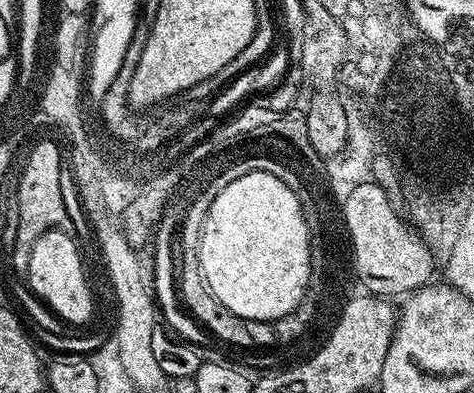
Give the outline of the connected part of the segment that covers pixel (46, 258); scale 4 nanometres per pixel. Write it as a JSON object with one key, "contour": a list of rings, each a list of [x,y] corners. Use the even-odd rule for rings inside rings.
{"contour":[[[52,230],[31,248],[31,264],[27,281],[28,289],[41,297],[49,309],[54,310],[65,322],[85,324],[90,321],[95,301],[86,278],[86,263],[81,263],[81,254],[77,251],[78,239],[73,234],[64,234],[62,230]]]}

